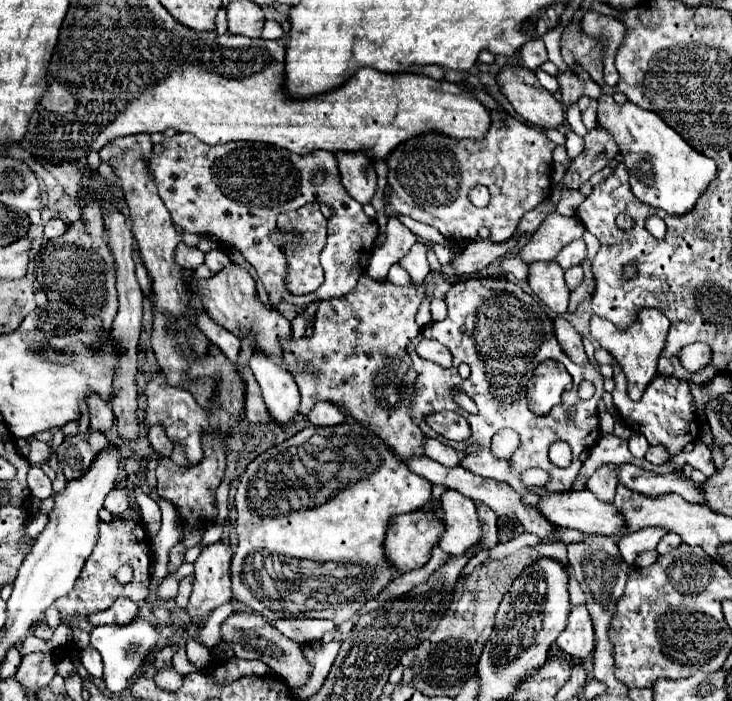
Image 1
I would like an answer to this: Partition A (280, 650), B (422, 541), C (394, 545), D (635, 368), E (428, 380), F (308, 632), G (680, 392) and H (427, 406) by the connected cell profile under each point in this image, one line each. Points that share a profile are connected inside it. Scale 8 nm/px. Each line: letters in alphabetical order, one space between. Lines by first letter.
A
B C
D
E H
F
G

